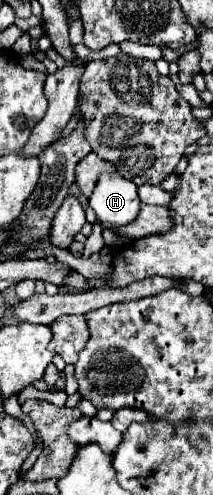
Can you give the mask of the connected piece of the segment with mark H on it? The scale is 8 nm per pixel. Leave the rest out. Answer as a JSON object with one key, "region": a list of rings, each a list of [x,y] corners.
{"region":[[[115,172],[101,176],[89,198],[89,206],[95,210],[97,220],[103,226],[119,228],[137,218],[141,200],[137,196],[137,186]]]}

